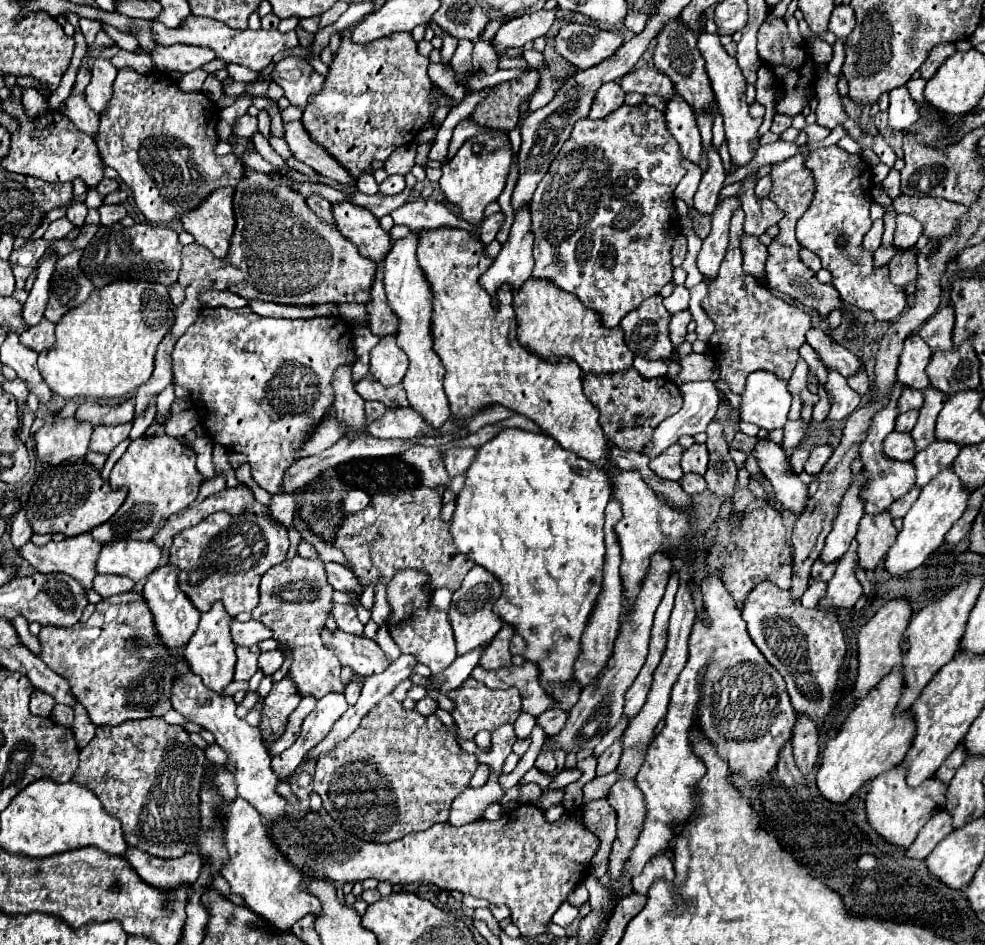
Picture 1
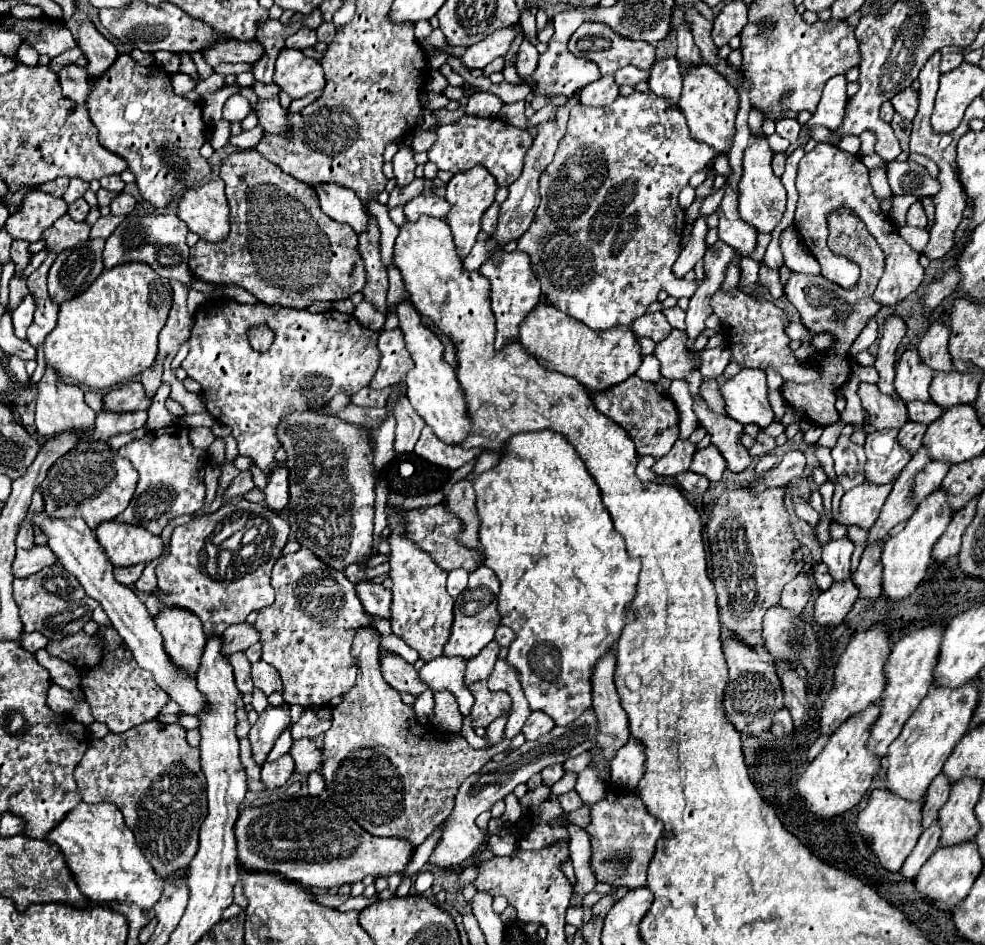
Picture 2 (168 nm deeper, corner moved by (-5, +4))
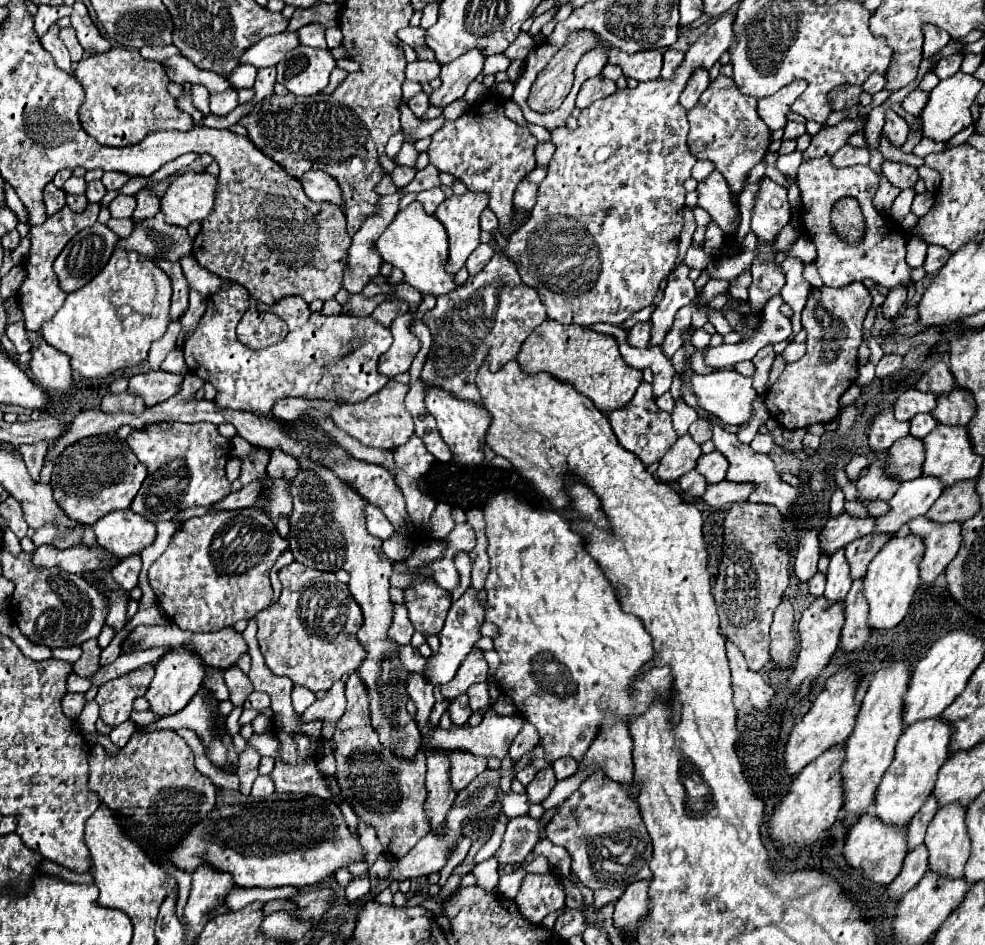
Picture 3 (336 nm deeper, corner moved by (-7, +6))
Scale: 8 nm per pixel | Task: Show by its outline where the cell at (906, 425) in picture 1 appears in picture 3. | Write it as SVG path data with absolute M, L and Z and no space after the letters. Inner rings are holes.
M907 434L889 448L887 472L899 480L911 480L921 474L923 454L925 454L923 440Z

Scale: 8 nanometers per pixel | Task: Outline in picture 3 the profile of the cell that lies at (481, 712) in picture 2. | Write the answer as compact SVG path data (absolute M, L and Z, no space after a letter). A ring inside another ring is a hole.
M481 682L481 684L473 684L469 690L467 690L467 696L469 696L469 706L473 712L487 712L491 708L491 698L489 698L489 690L487 690L487 684Z

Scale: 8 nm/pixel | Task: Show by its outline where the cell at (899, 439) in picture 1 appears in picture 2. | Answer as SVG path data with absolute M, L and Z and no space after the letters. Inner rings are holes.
M879 430L867 434L865 442L865 482L889 484L911 460L909 452L897 444L897 430Z

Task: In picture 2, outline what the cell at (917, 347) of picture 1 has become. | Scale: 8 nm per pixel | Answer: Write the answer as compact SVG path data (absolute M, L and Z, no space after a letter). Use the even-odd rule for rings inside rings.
M915 348L905 350L897 364L897 376L895 376L895 392L899 398L909 404L909 402L929 402L929 384L931 384L933 372L921 364L919 354Z

